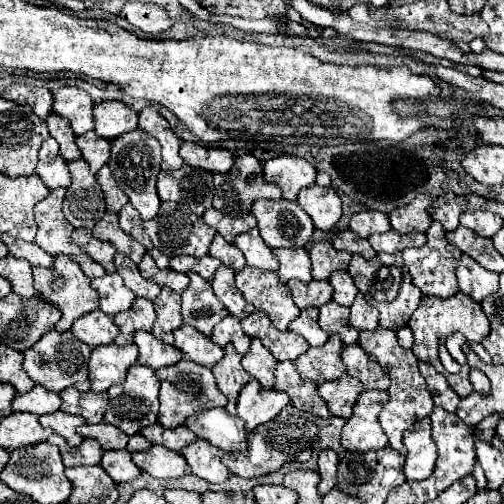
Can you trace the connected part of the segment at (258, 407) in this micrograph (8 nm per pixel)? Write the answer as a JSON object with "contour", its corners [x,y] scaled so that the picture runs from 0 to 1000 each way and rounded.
{"contour":[[[506,752],[486,764],[474,780],[470,823],[486,835],[486,851],[502,855],[514,843],[542,835],[573,804],[569,780],[522,772]]]}

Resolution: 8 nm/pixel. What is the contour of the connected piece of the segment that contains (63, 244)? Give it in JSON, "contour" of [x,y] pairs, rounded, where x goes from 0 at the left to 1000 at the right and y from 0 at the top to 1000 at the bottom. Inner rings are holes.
{"contour":[[[117,371],[101,379],[81,403],[73,403],[69,411],[69,438],[73,438],[69,482],[81,494],[89,494],[97,506],[125,502],[141,510],[145,518],[161,526],[165,538],[173,538],[173,550],[200,550],[208,538],[181,510],[173,510],[161,494],[153,494],[141,474],[145,446],[121,423],[125,391],[129,391],[129,375]]]}

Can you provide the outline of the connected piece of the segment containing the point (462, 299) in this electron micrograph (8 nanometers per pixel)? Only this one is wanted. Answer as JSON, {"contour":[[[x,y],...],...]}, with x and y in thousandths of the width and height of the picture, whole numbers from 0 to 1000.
{"contour":[[[907,581],[891,593],[875,593],[875,589],[839,589],[835,605],[827,609],[827,617],[815,625],[812,633],[812,649],[819,653],[823,665],[823,685],[819,685],[819,700],[831,716],[859,724],[895,764],[895,772],[911,784],[911,788],[927,788],[938,772],[931,760],[931,732],[919,728],[907,744],[895,744],[879,732],[879,724],[871,710],[871,677],[875,673],[891,673],[899,661],[915,661],[927,677],[958,677],[958,669],[966,669],[970,661],[970,637],[966,625],[954,613],[954,601],[935,597],[935,589],[923,589],[923,581]]]}

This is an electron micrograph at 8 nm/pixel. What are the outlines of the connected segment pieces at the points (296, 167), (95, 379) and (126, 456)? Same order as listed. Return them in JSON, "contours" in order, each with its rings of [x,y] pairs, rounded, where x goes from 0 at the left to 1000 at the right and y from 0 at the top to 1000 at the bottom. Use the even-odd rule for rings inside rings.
{"contours":[[[[558,308],[522,323],[522,351],[534,363],[550,363],[562,379],[562,395],[585,399],[601,371],[625,367],[625,331],[601,312]]],[[[204,685],[188,688],[177,712],[177,752],[181,752],[181,772],[185,776],[212,776],[220,764],[236,764],[248,756],[248,740],[260,724],[272,716],[272,685],[252,685],[252,688],[232,688],[232,685]]],[[[208,895],[204,911],[200,911],[200,927],[232,958],[264,954],[280,938],[276,927],[268,927],[268,919],[260,915],[256,895]]]]}

